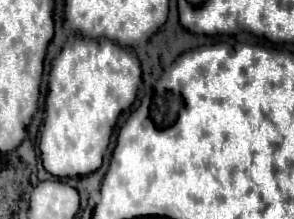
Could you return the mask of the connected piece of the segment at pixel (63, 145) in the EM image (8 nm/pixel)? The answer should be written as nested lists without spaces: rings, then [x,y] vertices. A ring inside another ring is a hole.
[[[74,38],[52,62],[46,118],[40,128],[40,156],[56,178],[88,176],[102,166],[112,128],[124,108],[130,108],[142,82],[140,62],[108,38]]]

